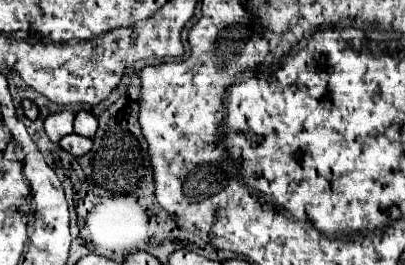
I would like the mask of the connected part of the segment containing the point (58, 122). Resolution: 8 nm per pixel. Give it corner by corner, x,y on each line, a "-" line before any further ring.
71,110
51,114
45,120
45,132
47,132
49,140
59,142
63,136
71,134
73,132
73,118
75,118
75,112
71,112

